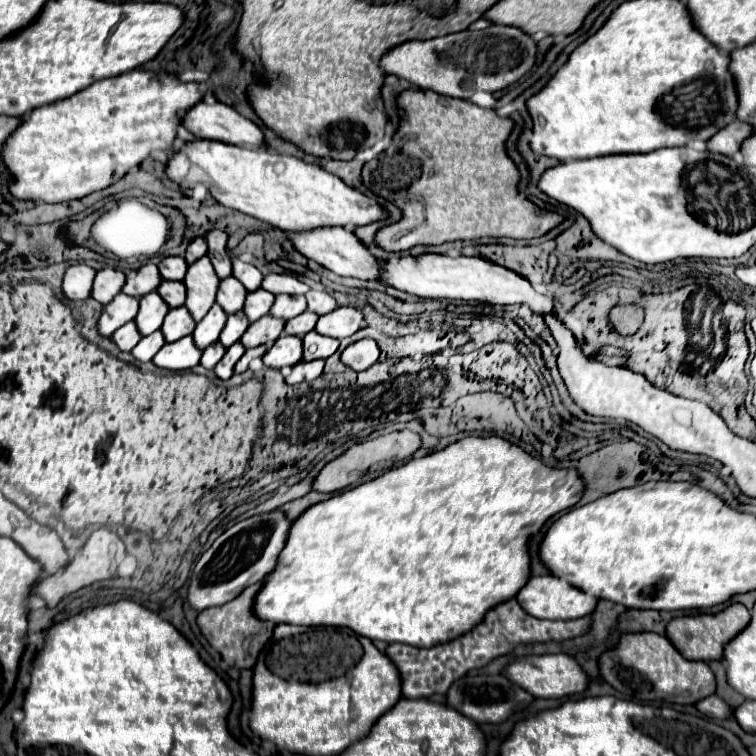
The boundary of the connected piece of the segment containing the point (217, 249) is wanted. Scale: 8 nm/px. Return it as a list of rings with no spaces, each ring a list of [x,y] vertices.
[[[210,230],[206,234],[206,242],[208,242],[208,258],[216,270],[216,276],[222,280],[226,276],[232,274],[232,264],[230,264],[230,258],[228,258],[228,252],[226,252],[226,232],[222,230]]]

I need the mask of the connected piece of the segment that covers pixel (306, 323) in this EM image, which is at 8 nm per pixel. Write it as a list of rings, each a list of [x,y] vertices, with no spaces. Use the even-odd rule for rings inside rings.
[[[306,310],[306,312],[302,312],[300,316],[286,320],[286,326],[284,326],[282,334],[292,334],[292,336],[300,336],[300,338],[302,338],[302,336],[308,334],[310,330],[314,330],[316,320],[318,320],[318,314]]]

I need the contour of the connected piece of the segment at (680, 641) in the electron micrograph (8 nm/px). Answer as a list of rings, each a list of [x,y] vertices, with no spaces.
[[[736,602],[716,614],[696,614],[696,616],[678,616],[666,624],[666,638],[670,644],[688,660],[720,660],[722,644],[732,640],[750,620],[750,610]]]

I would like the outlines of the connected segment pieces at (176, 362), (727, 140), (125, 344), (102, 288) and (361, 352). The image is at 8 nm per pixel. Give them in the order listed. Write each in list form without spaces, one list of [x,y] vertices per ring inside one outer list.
[[[184,336],[172,344],[164,344],[152,362],[154,366],[166,370],[188,370],[200,362],[200,348],[194,346],[192,336]]]
[[[734,120],[726,128],[718,130],[710,140],[706,140],[706,150],[708,152],[718,152],[724,156],[734,156],[740,150],[740,144],[744,138],[748,138],[754,130],[748,128],[748,124],[740,124]]]
[[[134,322],[124,324],[122,328],[118,328],[118,330],[110,336],[110,340],[112,340],[112,342],[118,346],[118,350],[122,350],[122,352],[130,352],[130,350],[138,344],[140,338],[142,338],[142,336],[140,336],[140,332],[138,332],[138,328],[136,328]]]
[[[104,268],[94,278],[90,298],[98,300],[100,304],[108,304],[108,300],[112,300],[122,290],[122,286],[124,286],[124,274],[114,268]]]
[[[362,338],[362,340],[346,346],[340,354],[340,360],[348,368],[360,372],[360,370],[366,370],[368,366],[372,366],[378,360],[378,354],[380,354],[378,344],[372,338]]]

